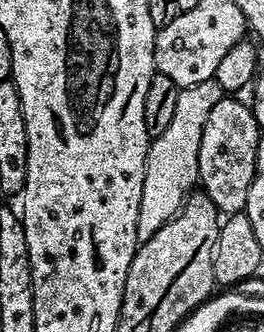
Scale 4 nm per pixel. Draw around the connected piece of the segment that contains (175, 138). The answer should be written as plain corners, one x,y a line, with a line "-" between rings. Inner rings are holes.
214,78
200,85
181,88
176,97
176,110
168,129
153,136
146,154
144,169
144,193
140,197
140,217
138,218
139,240
150,239
156,229
160,229
182,208
187,195
195,190
198,183
198,158
200,157
200,137
204,137
204,125
208,125
208,113
216,106
216,101
224,97
222,86

